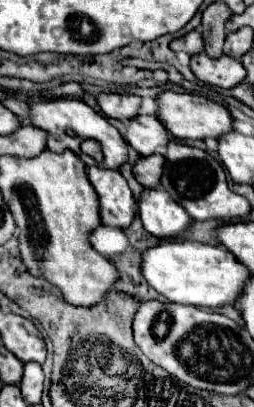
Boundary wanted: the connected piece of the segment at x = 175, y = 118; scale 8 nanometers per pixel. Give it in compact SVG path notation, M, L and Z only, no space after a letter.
M162 92L156 98L158 112L156 118L164 124L164 128L180 140L204 140L204 138L218 138L232 130L232 116L228 110L204 96L196 94L178 94L178 92Z

